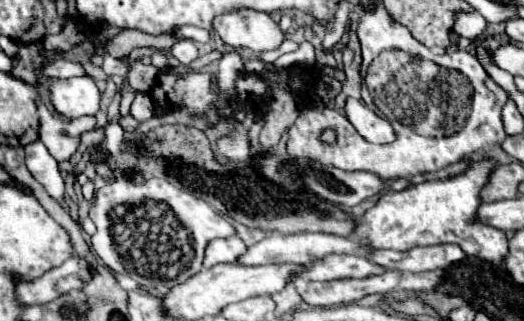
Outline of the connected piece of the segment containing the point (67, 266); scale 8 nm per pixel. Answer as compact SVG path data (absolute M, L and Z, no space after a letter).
M73 255L63 265L47 271L43 277L31 281L31 283L19 283L17 285L17 299L21 305L37 305L57 299L61 293L69 293L75 289L81 289L89 281L89 269L87 261L79 255Z

